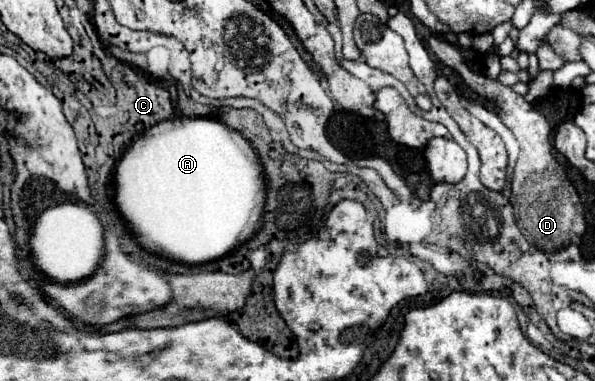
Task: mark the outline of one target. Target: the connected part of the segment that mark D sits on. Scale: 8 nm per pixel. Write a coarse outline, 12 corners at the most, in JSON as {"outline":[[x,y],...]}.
{"outline":[[427,40],[521,144],[511,204],[543,252],[571,244],[579,194],[553,156],[551,124],[459,48]]}

